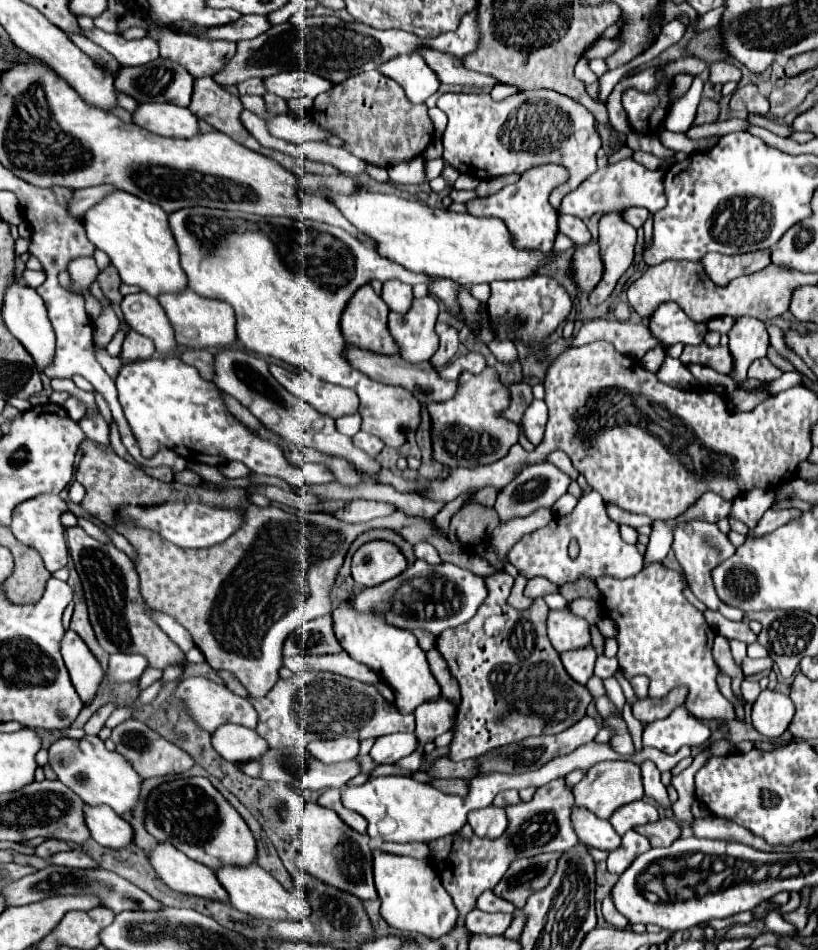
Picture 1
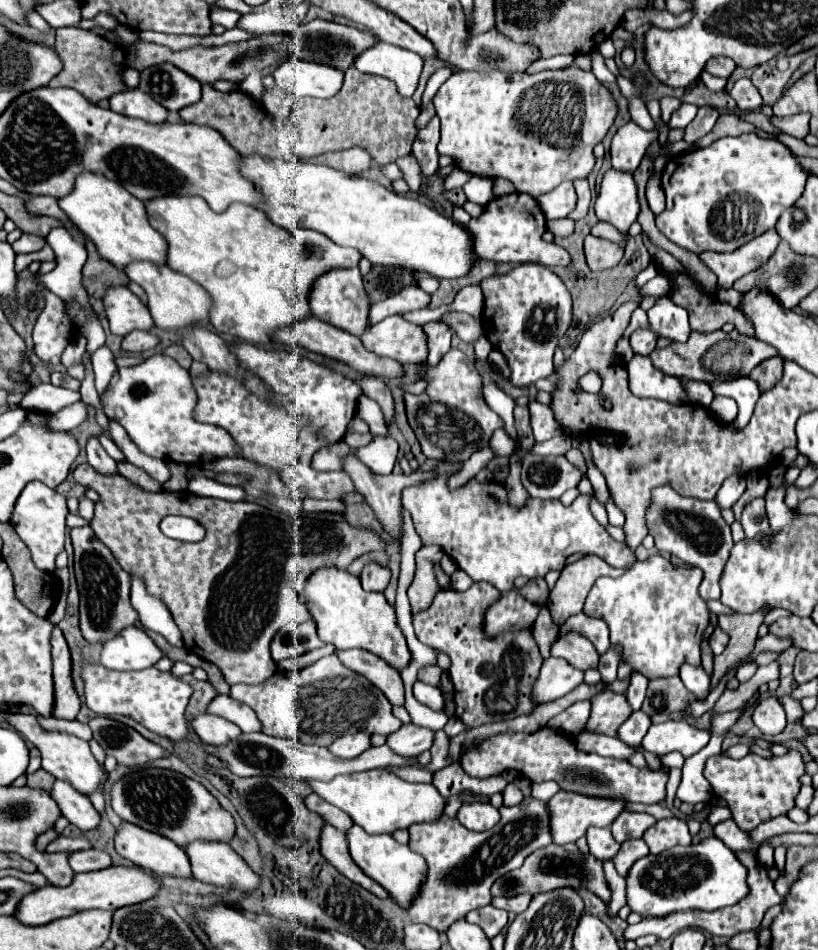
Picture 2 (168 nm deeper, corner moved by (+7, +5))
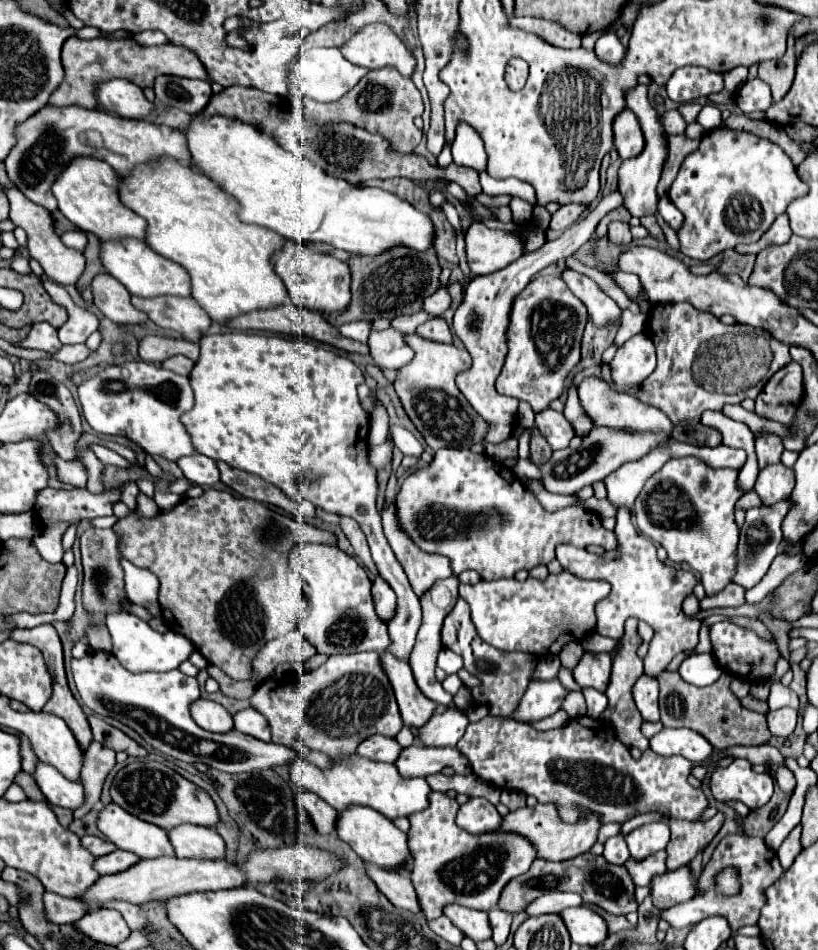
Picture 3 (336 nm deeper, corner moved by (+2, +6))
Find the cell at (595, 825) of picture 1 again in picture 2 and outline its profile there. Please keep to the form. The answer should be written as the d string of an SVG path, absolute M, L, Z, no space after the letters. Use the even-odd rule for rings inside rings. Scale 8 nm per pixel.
M608 827L588 829L586 839L588 839L590 853L592 853L596 859L600 859L600 861L612 859L612 857L616 855L616 851L620 849L620 843L612 837L612 833L610 833Z

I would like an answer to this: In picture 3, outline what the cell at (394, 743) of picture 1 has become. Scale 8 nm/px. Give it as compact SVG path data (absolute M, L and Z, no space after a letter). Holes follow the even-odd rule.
M449 706L443 714L435 714L423 728L419 728L421 732L419 744L433 748L455 746L465 734L467 726L469 726L469 718L465 710L459 710L457 706Z

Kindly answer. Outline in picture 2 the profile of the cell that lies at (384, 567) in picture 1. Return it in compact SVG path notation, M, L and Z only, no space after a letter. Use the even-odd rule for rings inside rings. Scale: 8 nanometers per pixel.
M370 561L364 565L364 569L360 573L360 581L366 591L384 591L390 581L390 575L392 575L390 567Z

